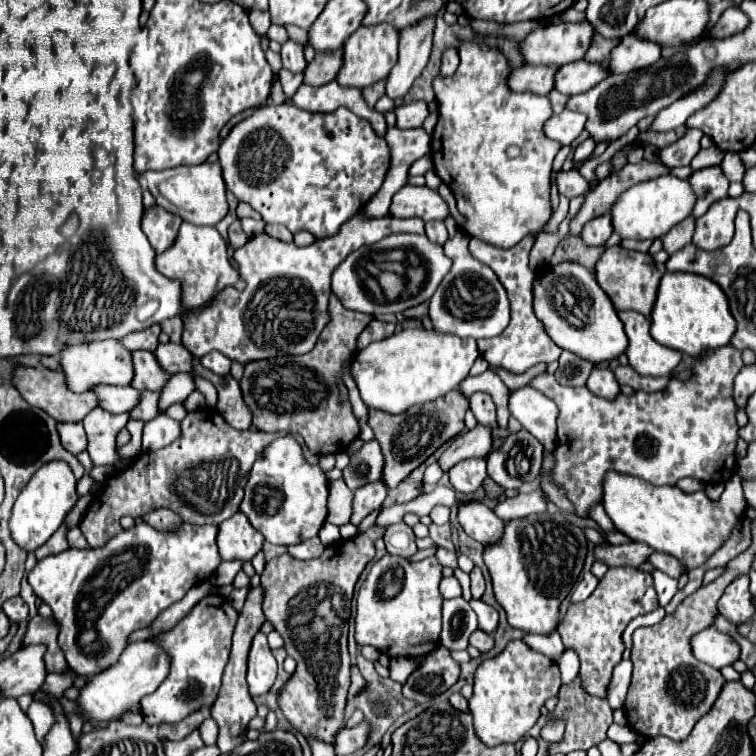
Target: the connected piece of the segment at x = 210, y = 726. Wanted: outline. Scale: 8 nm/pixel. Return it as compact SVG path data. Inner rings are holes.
M207 718L201 726L199 726L201 738L205 744L215 744L217 742L217 724L213 718Z

